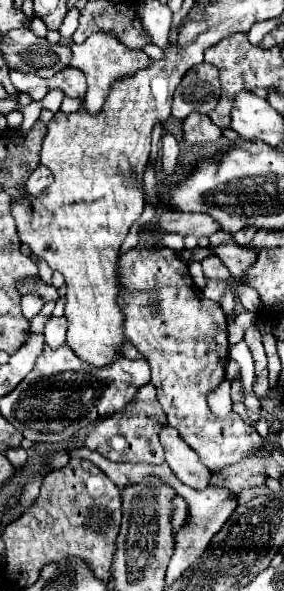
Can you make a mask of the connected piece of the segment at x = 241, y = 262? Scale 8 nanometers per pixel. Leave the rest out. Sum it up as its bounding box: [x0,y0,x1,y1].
[211,241,257,277]

